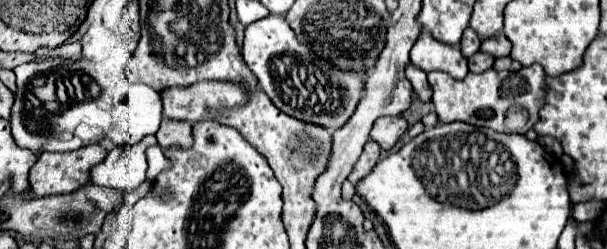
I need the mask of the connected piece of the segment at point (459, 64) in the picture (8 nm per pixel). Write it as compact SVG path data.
M425 31L419 35L417 43L411 49L411 63L427 73L445 71L455 79L463 79L469 73L467 59L463 57L459 47L445 45Z

